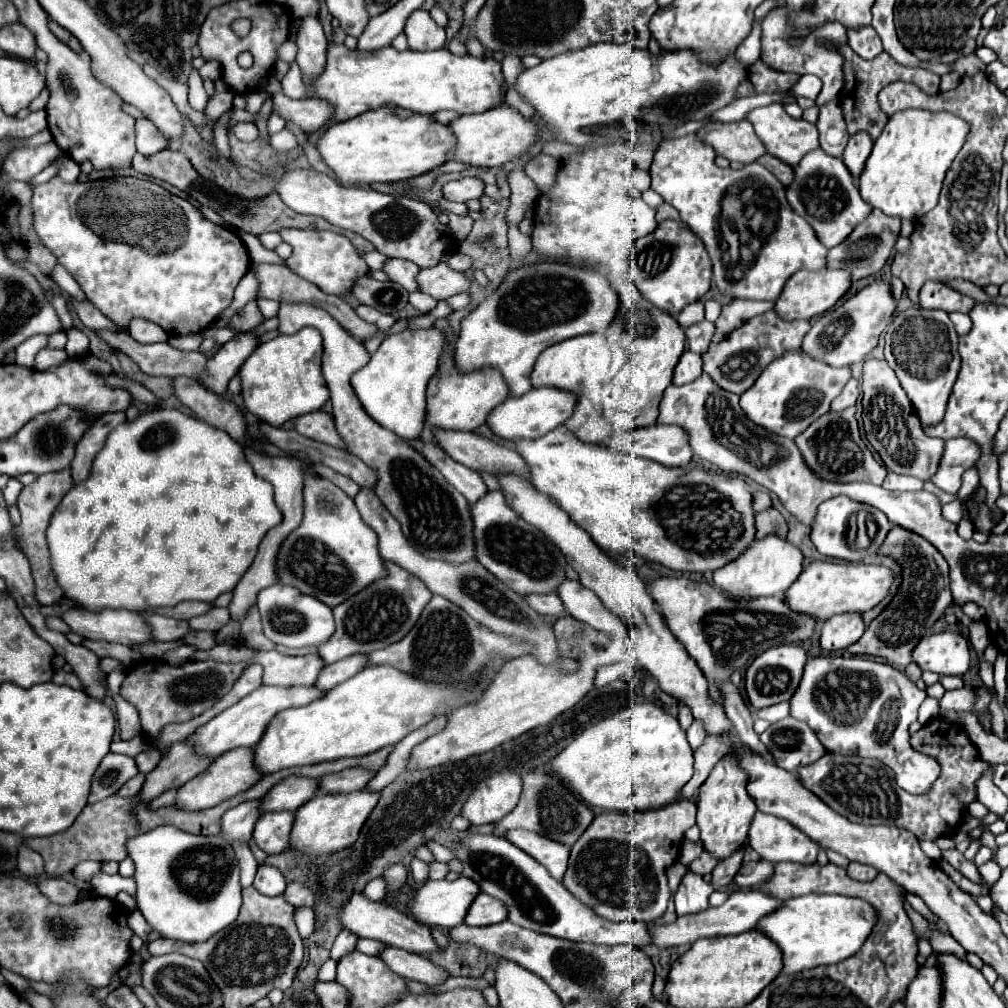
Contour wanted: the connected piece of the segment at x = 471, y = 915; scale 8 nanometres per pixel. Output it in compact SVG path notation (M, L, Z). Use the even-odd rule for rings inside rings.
M481 892L475 902L471 904L467 916L465 916L465 924L467 926L489 926L489 924L497 924L507 920L507 908L505 904L501 904L501 900Z

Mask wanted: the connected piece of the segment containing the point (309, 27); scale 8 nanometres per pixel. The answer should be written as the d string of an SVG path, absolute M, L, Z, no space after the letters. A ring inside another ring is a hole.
M317 16L301 18L295 42L297 42L297 64L305 72L305 80L311 80L313 76L323 72L327 52L327 38Z

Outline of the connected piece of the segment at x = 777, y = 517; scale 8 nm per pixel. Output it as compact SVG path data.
M769 508L765 512L759 512L755 516L755 522L757 522L757 530L759 530L757 532L757 538L765 538L769 534L787 538L787 524L785 524L783 516L775 508Z

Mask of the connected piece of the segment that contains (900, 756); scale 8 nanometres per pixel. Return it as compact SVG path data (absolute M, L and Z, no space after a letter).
M861 656L811 658L805 664L803 680L791 698L791 716L807 722L819 736L821 744L833 754L859 754L863 758L877 758L885 762L897 776L897 784L909 794L925 794L933 780L941 774L941 766L931 756L917 752L909 742L909 726L917 720L917 710L925 698L925 690L917 688L907 674L891 664L881 664Z

